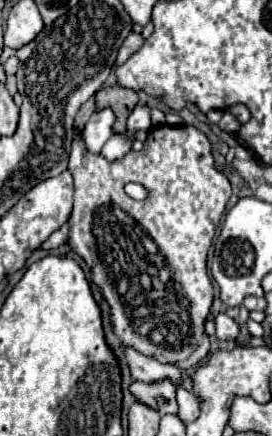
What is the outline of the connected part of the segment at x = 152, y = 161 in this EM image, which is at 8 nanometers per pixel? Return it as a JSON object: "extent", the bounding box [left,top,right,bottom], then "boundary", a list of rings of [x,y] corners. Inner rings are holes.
{"extent":[68,125,232,369],"boundary":[[[156,125],[156,127],[150,129],[150,135],[144,141],[144,147],[140,151],[130,151],[124,157],[120,157],[120,161],[108,161],[104,155],[88,153],[88,149],[84,149],[84,141],[80,137],[80,131],[76,131],[74,133],[74,143],[72,143],[68,171],[74,177],[74,209],[72,209],[72,215],[70,215],[70,235],[68,235],[68,243],[74,249],[74,253],[78,253],[88,263],[88,267],[92,271],[92,281],[102,289],[102,295],[104,295],[104,299],[110,305],[110,319],[112,319],[112,325],[114,325],[116,335],[124,341],[124,345],[134,347],[142,355],[148,355],[152,359],[158,359],[160,363],[172,363],[172,365],[182,367],[182,369],[194,369],[194,367],[198,367],[210,355],[210,341],[208,341],[208,335],[204,331],[204,323],[206,323],[206,317],[208,317],[210,307],[212,307],[214,287],[212,287],[212,281],[208,277],[206,255],[208,255],[208,249],[212,245],[212,239],[216,235],[216,227],[218,227],[218,223],[222,219],[222,213],[226,209],[226,203],[228,203],[228,199],[232,195],[232,185],[230,185],[228,177],[224,173],[220,173],[216,169],[216,165],[214,165],[210,139],[200,129],[196,129],[192,125],[180,125],[180,127]],[[128,181],[142,183],[150,191],[150,197],[146,201],[134,201],[132,197],[128,197],[124,193],[124,185]]]}

